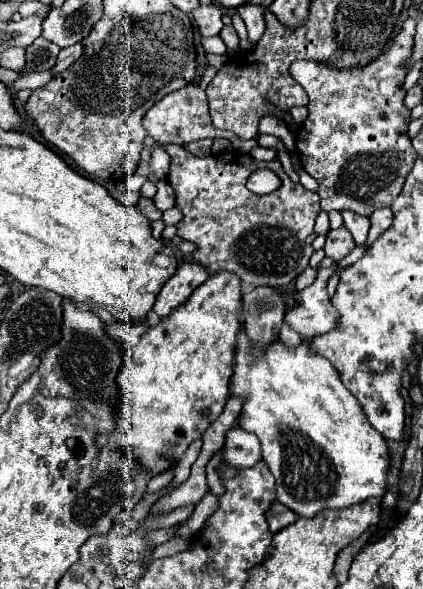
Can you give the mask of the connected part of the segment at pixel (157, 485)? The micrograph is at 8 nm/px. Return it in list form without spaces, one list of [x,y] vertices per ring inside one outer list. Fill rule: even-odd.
[[[167,469],[167,471],[159,473],[159,475],[155,475],[155,477],[151,479],[151,483],[149,483],[149,491],[147,491],[147,493],[159,491],[159,489],[165,487],[167,483],[171,483],[171,479],[173,479],[173,469]]]

